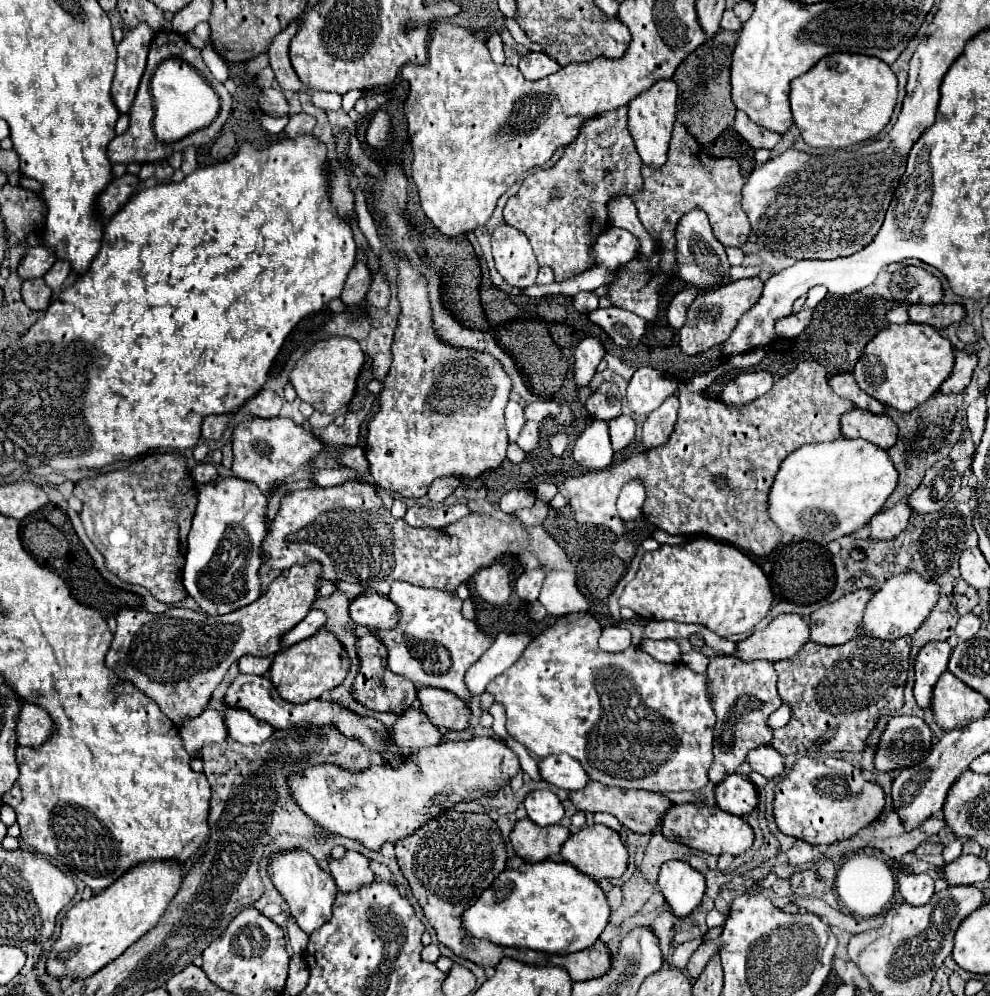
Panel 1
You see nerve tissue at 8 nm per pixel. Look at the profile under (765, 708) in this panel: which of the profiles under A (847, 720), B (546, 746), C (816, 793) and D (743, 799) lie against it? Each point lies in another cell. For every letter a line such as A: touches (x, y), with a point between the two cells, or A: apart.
A: touches (779, 697)
B: touches (714, 726)
C: apart
D: touches (725, 776)

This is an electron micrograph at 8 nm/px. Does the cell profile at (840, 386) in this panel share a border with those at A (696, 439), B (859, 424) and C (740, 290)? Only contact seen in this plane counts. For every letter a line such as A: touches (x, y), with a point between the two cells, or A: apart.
A: touches (838, 394)
B: touches (868, 410)
C: apart

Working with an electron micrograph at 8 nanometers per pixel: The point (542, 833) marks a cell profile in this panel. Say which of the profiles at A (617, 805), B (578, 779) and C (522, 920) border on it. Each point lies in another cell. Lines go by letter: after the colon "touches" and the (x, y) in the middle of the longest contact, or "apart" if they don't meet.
A: apart
B: apart
C: touches (537, 862)

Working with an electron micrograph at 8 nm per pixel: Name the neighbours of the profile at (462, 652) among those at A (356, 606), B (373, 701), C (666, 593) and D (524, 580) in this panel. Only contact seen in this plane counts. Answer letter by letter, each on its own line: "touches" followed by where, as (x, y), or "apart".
A: touches (397, 612)
B: touches (389, 667)
C: apart
D: apart

